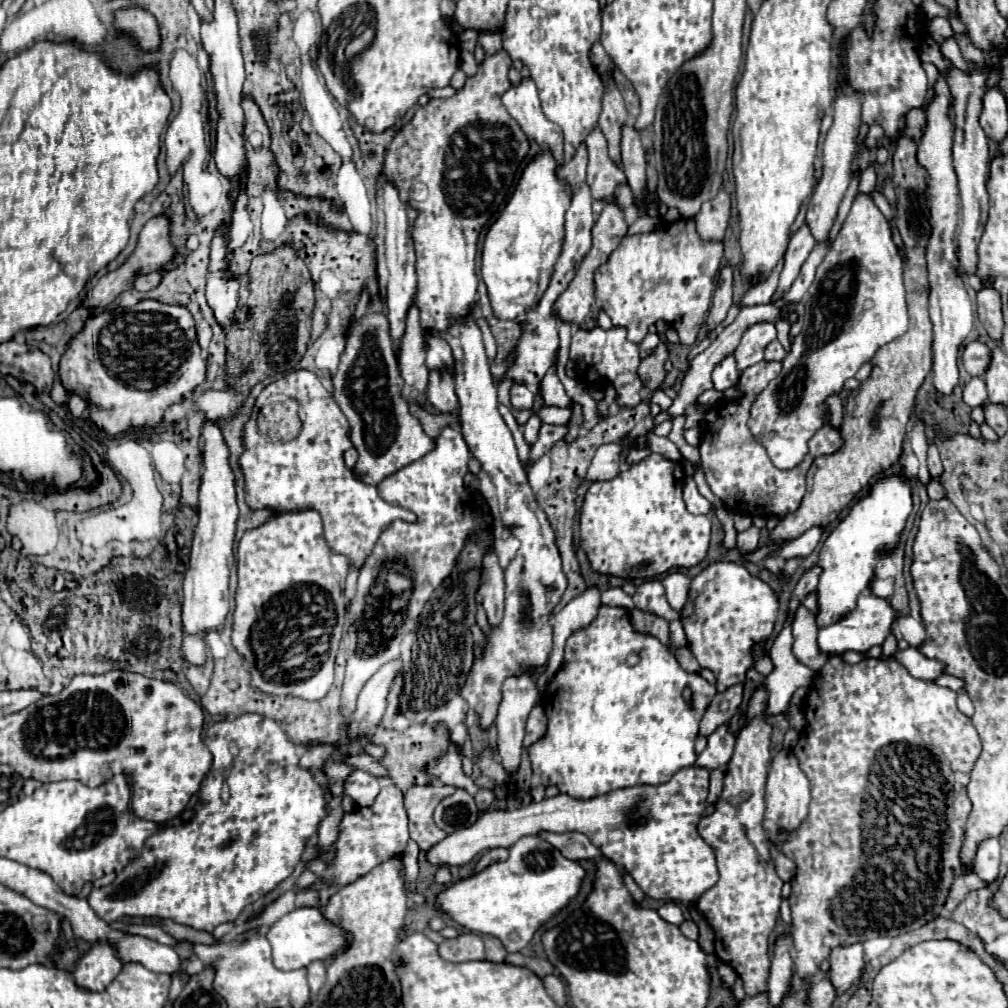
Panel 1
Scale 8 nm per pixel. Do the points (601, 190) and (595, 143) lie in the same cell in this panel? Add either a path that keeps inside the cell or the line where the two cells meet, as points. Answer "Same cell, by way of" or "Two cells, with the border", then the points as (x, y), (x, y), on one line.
Same cell, by way of (600, 182)

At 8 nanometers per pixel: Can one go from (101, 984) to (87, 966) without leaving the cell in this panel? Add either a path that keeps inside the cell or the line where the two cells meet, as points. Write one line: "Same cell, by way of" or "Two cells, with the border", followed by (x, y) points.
Same cell, by way of (91, 980)

